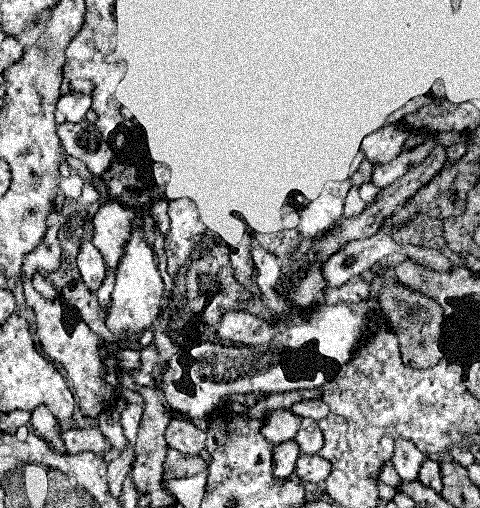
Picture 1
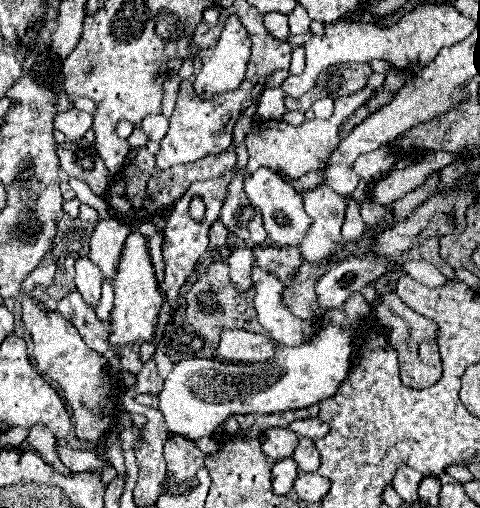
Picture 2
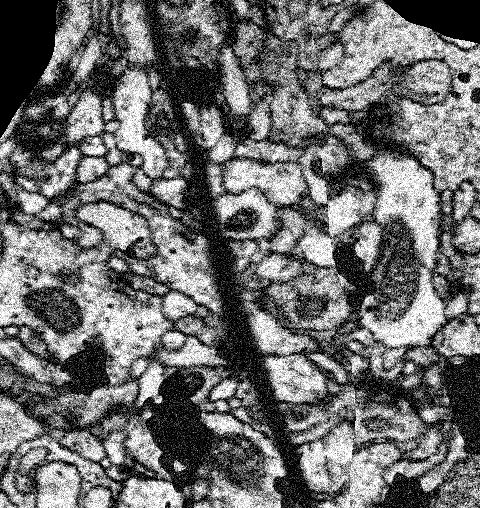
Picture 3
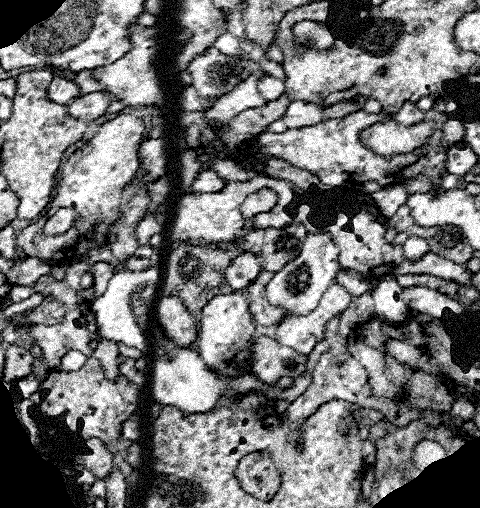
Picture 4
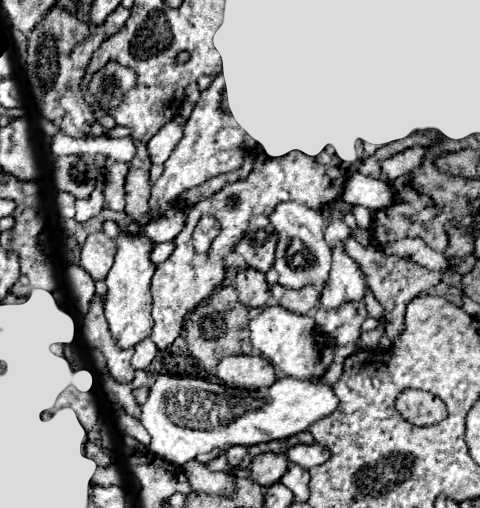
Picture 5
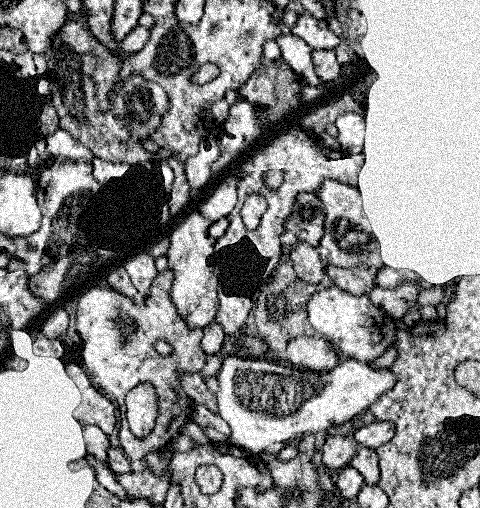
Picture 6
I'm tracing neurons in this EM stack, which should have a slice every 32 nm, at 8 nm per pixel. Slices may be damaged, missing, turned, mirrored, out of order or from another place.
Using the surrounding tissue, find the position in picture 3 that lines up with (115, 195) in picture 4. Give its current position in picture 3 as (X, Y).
(328, 436)

